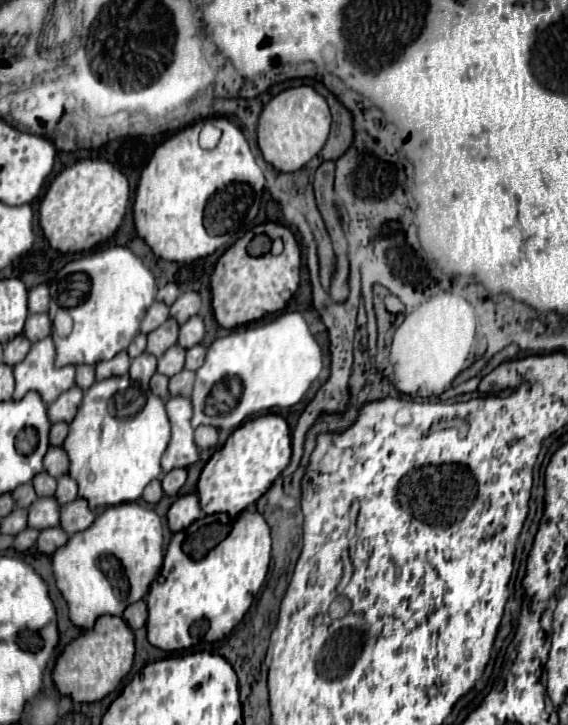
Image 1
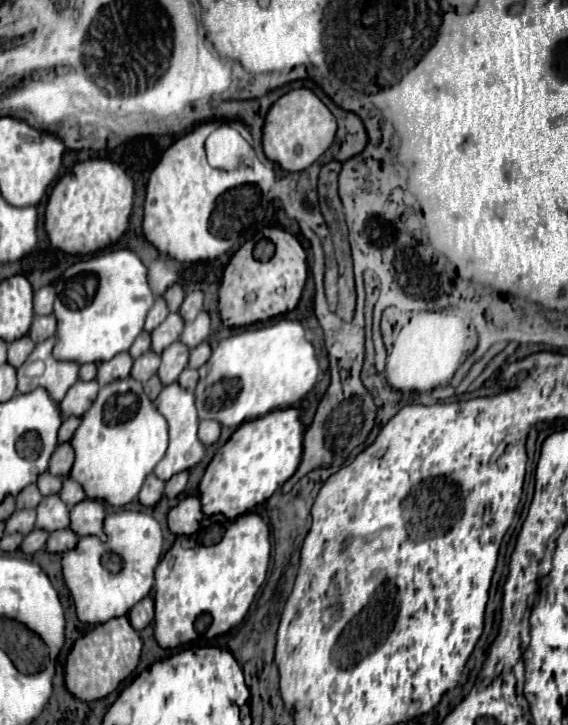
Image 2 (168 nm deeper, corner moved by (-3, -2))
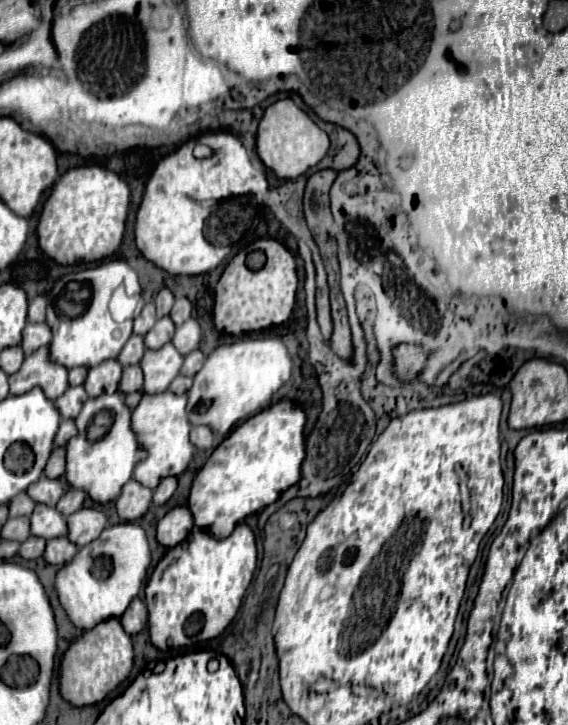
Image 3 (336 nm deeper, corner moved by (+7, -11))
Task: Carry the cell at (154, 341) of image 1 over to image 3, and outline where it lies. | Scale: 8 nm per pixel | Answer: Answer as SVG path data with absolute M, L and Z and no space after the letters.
M164 316L164 318L160 318L156 324L154 324L154 328L144 336L144 344L146 344L146 348L150 348L150 350L158 350L158 348L162 348L166 342L170 342L172 340L172 336L174 336L174 322L170 320L170 316Z

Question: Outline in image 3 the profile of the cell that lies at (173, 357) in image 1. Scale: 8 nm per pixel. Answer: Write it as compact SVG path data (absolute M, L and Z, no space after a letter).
M164 344L158 350L146 350L140 366L144 370L144 392L158 394L168 390L170 382L180 374L184 356L174 344Z

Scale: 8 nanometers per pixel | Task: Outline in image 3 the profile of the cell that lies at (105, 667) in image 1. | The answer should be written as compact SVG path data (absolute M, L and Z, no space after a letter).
M118 618L96 624L84 632L64 652L60 664L60 694L72 706L88 706L102 702L112 688L116 688L132 670L132 640L124 632Z

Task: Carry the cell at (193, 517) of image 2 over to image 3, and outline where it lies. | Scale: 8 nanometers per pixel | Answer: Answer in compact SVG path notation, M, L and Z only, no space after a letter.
M176 506L158 522L158 542L166 548L172 548L188 536L192 526L194 522L190 510L186 506Z

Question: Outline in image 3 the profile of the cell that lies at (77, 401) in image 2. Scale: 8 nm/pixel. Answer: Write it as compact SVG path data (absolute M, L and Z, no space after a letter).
M70 386L54 404L56 404L60 416L66 420L66 418L76 418L86 400L88 400L88 394L86 394L84 386Z

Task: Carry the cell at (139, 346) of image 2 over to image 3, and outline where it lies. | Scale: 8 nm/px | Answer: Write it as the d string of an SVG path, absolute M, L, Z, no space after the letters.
M132 336L126 346L122 348L120 356L118 356L118 362L122 366L130 366L130 364L138 364L142 360L146 352L146 346L144 346L144 338L142 336Z

